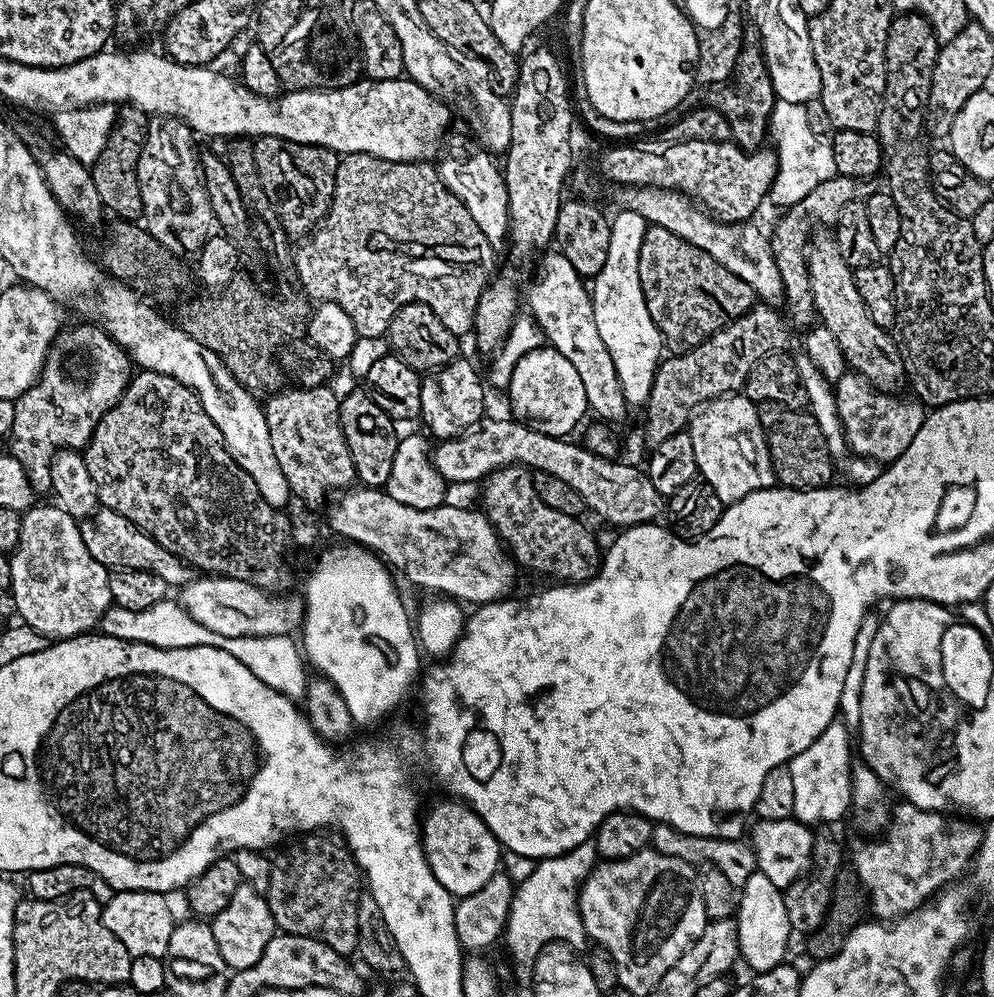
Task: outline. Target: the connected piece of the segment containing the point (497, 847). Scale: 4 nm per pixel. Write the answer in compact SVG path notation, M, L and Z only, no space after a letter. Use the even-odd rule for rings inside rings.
M443 798L432 809L427 809L422 820L422 839L424 853L430 862L430 870L442 886L454 898L469 896L482 890L486 882L501 867L500 852L502 846L494 834L482 822L478 813L473 812L467 804L455 798Z

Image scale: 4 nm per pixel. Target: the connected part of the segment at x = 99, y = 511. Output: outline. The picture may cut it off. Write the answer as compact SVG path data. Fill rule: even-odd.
M103 506L97 507L96 511L86 520L79 521L82 542L86 542L86 550L90 550L90 555L98 558L102 566L109 570L128 569L130 571L150 571L158 574L164 582L170 586L183 586L194 579L194 569L182 558L170 554L166 546L158 546L150 534L146 534L130 518L122 518L114 510Z

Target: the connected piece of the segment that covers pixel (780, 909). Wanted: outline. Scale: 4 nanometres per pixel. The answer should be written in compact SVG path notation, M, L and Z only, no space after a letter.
M757 871L744 884L738 896L738 907L734 919L740 943L740 960L752 967L753 973L765 972L785 963L788 952L788 935L793 935L790 918L787 917L786 903L781 888L774 886L766 874Z

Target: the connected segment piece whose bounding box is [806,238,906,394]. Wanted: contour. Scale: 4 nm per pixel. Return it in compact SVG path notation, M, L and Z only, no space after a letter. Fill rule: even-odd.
M835 239L820 240L807 249L808 277L812 291L812 306L819 323L834 334L838 346L842 346L844 361L849 369L860 373L872 387L879 392L889 394L897 391L896 387L905 383L904 363L896 345L893 333L889 329L878 326L874 318L870 318L870 310L866 310L866 302L862 302L862 294L858 294L856 273L842 258Z

